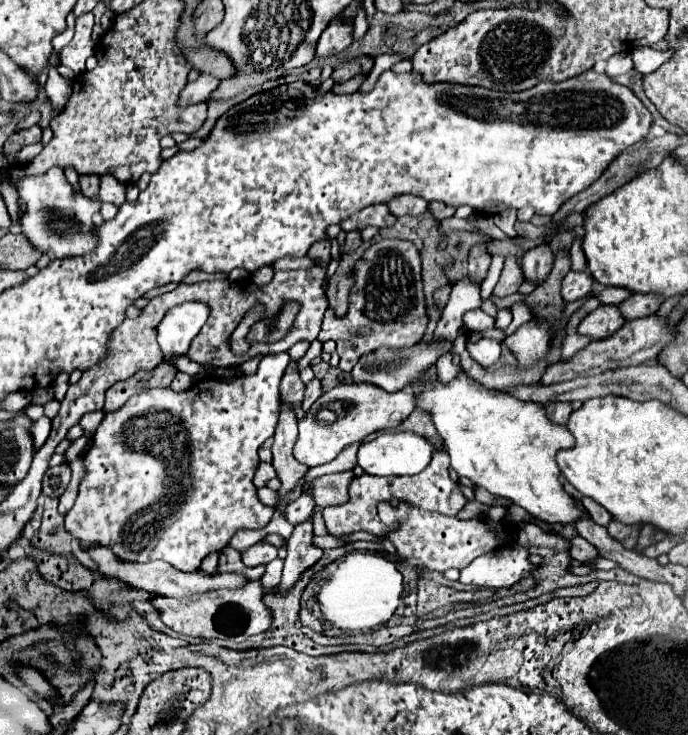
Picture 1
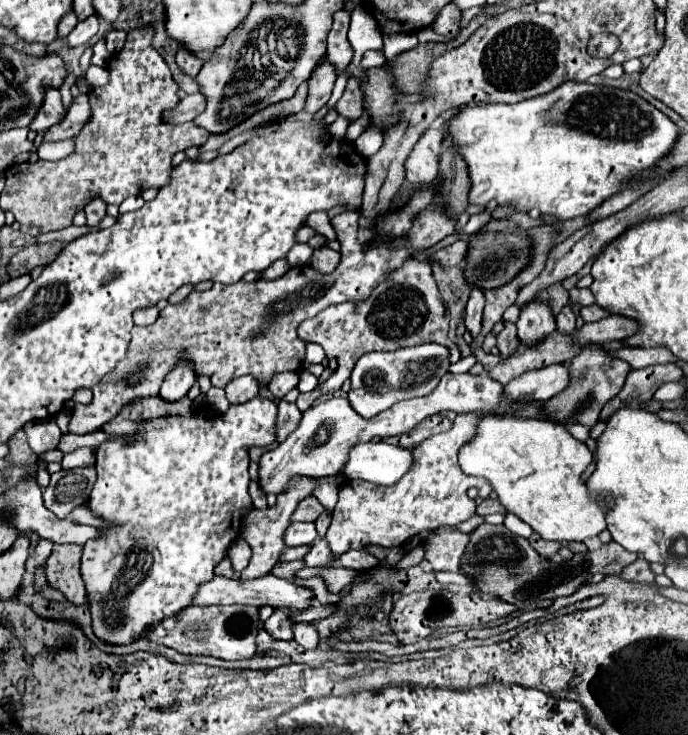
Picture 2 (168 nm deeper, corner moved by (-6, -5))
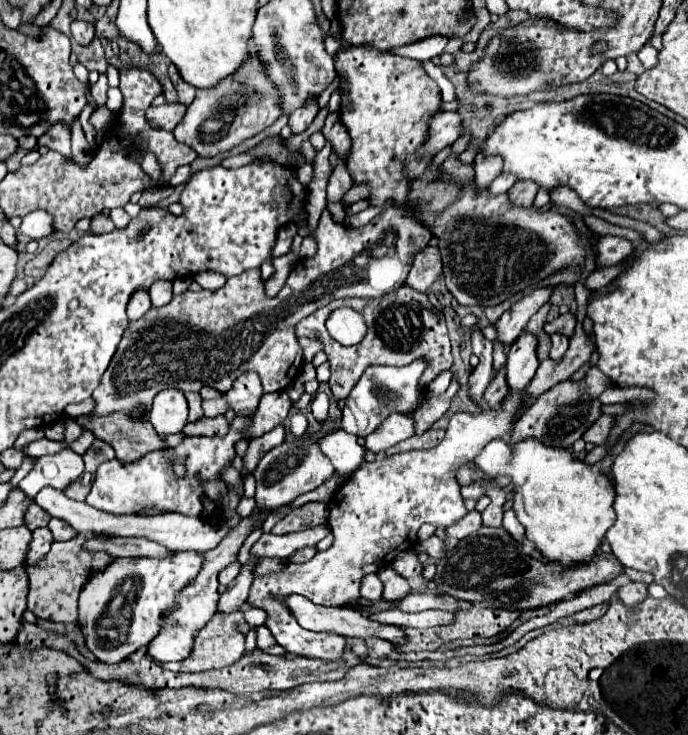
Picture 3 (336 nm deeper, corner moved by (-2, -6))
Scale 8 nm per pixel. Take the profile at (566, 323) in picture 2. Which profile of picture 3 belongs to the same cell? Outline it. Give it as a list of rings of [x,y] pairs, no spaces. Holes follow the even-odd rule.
[[[552,334],[552,350],[550,350],[550,358],[554,362],[560,362],[564,358],[564,352],[568,350],[568,338],[562,334]]]

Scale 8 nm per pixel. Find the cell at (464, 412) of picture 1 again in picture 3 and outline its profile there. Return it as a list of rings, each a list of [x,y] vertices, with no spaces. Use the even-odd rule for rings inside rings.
[[[496,438],[474,458],[474,462],[492,478],[512,476],[512,482],[516,486],[514,488],[514,512],[518,514],[518,520],[526,528],[526,538],[530,542],[534,542],[534,546],[540,550],[544,562],[558,562],[558,564],[562,564],[562,568],[568,568],[572,564],[590,562],[596,556],[598,546],[602,544],[608,528],[616,522],[616,514],[612,508],[614,488],[610,486],[606,476],[596,474],[592,470],[592,466],[588,466],[580,460],[574,460],[570,450],[554,450],[554,448],[542,446],[540,442],[534,442],[534,440],[520,442],[518,446],[512,448],[510,442]]]

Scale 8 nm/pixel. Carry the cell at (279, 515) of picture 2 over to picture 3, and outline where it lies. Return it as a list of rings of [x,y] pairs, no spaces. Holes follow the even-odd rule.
[[[250,558],[250,562],[246,566],[242,566],[240,574],[236,576],[236,580],[232,580],[226,588],[226,592],[220,596],[220,604],[218,604],[218,612],[222,614],[230,614],[236,612],[244,606],[246,598],[248,598],[248,590],[250,590],[250,582],[254,580],[254,562],[258,558]]]

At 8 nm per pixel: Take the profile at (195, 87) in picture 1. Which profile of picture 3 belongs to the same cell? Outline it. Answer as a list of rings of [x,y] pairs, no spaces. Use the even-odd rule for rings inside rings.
[[[162,104],[162,106],[152,106],[146,110],[146,122],[150,124],[150,128],[158,128],[158,130],[168,130],[172,132],[174,126],[184,118],[186,114],[186,106],[182,104]]]

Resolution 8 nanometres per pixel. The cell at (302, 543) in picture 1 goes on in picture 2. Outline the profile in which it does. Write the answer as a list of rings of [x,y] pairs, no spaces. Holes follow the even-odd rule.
[[[276,607],[274,613],[264,621],[264,629],[272,633],[276,639],[292,639],[294,637],[294,621],[290,619],[292,613],[302,613],[300,609],[294,607]]]

